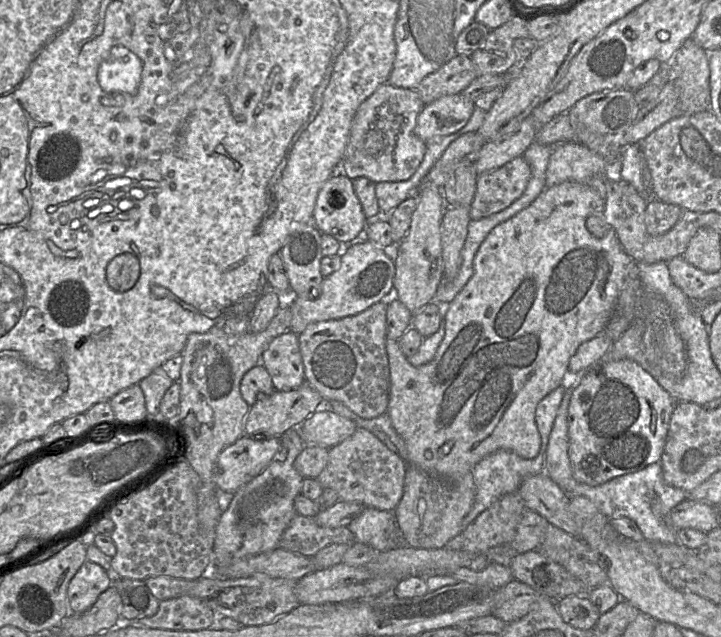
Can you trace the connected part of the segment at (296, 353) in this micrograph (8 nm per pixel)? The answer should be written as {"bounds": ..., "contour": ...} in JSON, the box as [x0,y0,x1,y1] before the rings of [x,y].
{"bounds":[261,331,305,391],"contour":[[[287,331],[274,338],[261,356],[262,365],[271,376],[275,390],[290,391],[305,384],[305,373],[298,335]]]}

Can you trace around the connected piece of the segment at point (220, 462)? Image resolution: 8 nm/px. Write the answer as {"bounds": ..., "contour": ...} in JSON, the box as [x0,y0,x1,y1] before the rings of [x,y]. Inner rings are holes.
{"bounds":[214,435,280,494],"contour":[[[243,435],[218,456],[214,474],[217,488],[234,494],[261,474],[280,449],[279,437],[257,439],[256,436]]]}

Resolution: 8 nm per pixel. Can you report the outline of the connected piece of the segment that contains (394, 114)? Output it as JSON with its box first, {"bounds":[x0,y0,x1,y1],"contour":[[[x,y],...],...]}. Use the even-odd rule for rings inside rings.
{"bounds":[342,83,426,183],"contour":[[[383,83],[358,107],[342,160],[342,174],[351,180],[366,177],[374,183],[399,182],[412,177],[421,164],[426,142],[415,134],[418,114],[425,105],[416,89]]]}

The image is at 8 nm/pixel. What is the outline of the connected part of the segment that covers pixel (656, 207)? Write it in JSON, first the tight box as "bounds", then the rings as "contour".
{"bounds":[645,197,682,235],"contour":[[[656,197],[647,200],[645,225],[650,235],[662,235],[669,231],[678,221],[682,208],[663,202]]]}

